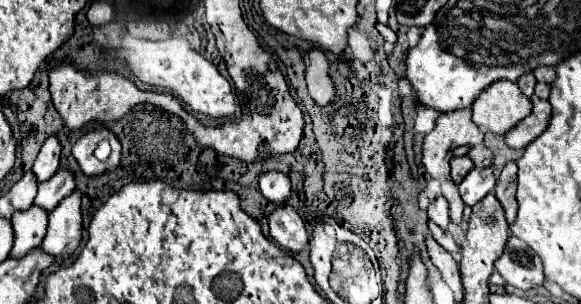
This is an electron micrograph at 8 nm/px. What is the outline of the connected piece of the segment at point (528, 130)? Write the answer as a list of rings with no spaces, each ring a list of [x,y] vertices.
[[[535,96],[531,114],[503,136],[505,144],[509,148],[523,150],[531,140],[535,140],[547,128],[549,116],[551,116],[551,104],[547,100],[541,100]]]

